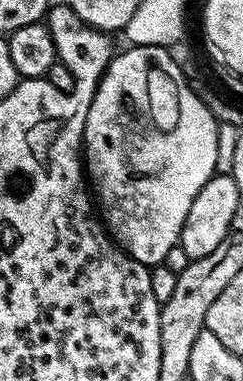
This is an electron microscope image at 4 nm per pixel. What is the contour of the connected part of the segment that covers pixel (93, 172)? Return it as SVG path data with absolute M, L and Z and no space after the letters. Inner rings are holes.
M130 45L116 55L110 62L105 74L101 77L97 90L89 99L89 111L85 121L85 137L83 139L83 169L87 175L88 185L95 195L96 205L99 207L100 217L107 227L112 239L125 253L139 260L150 268L164 263L167 252L171 252L173 246L181 240L181 229L187 220L187 212L191 212L191 204L195 204L195 196L199 196L199 188L207 184L207 180L213 177L217 169L217 127L219 125L213 113L205 107L203 100L191 92L183 72L179 72L179 64L171 60L168 49L163 46L135 46Z

